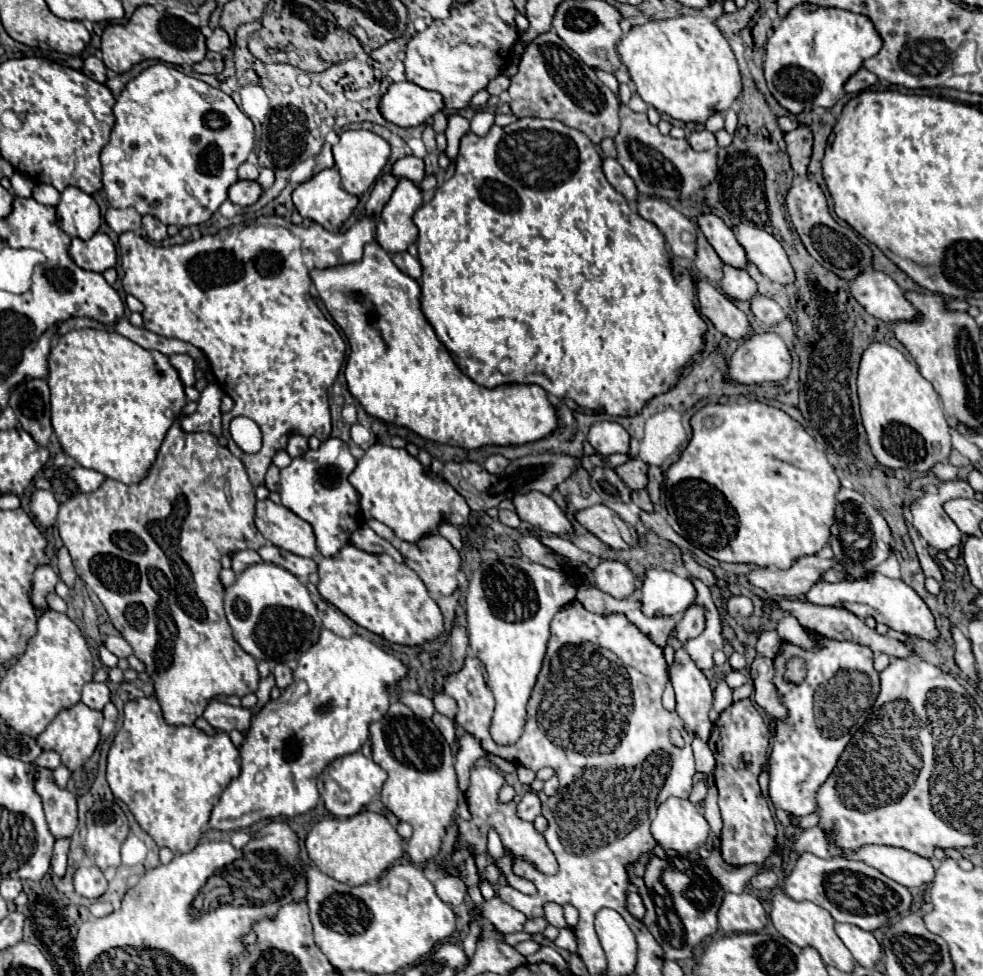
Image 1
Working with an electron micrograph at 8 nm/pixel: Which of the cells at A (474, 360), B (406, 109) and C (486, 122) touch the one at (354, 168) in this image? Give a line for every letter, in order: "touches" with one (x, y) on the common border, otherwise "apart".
A: apart
B: apart
C: apart

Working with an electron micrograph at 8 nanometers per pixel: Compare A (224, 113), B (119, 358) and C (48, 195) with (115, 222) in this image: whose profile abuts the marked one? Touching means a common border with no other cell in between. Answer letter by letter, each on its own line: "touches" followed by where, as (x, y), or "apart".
A: touches (128, 207)
B: apart
C: apart

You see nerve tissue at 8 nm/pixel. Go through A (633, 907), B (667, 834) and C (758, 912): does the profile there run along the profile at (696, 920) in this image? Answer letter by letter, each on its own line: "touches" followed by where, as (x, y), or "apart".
A: touches (643, 905)
B: touches (675, 850)
C: touches (721, 904)

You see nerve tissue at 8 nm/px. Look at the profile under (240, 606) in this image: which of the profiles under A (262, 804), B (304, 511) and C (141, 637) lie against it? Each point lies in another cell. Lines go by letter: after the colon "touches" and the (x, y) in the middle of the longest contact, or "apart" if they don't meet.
A: touches (311, 646)
B: apart
C: touches (232, 631)

